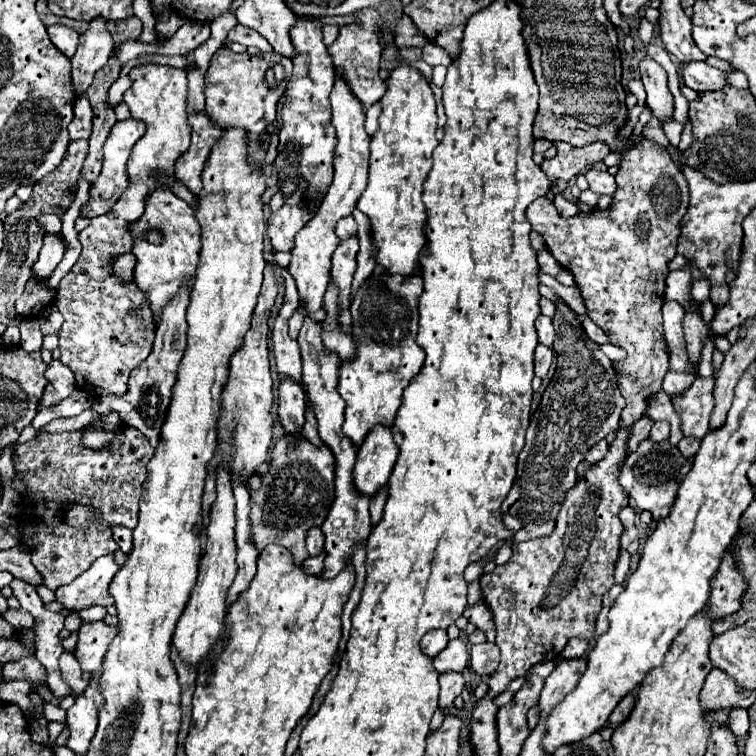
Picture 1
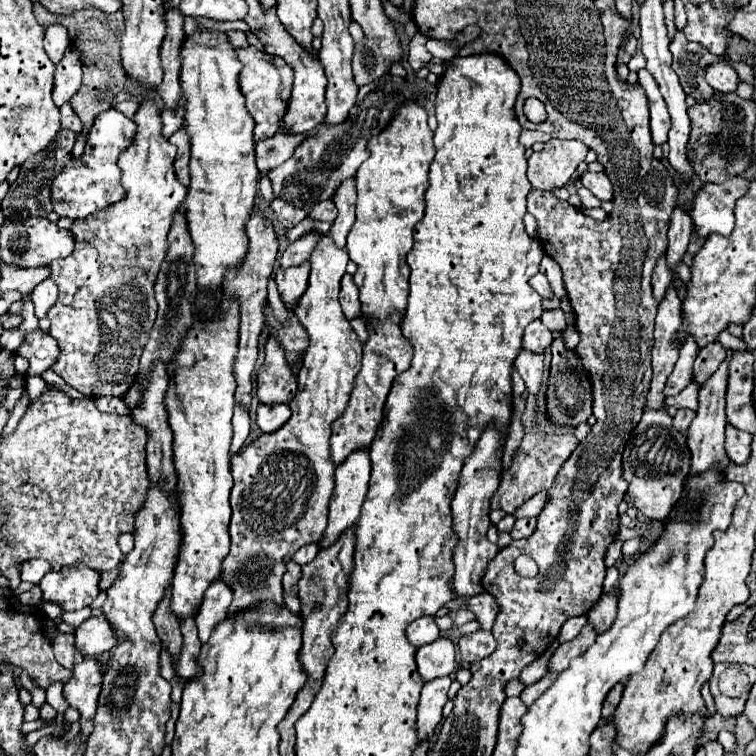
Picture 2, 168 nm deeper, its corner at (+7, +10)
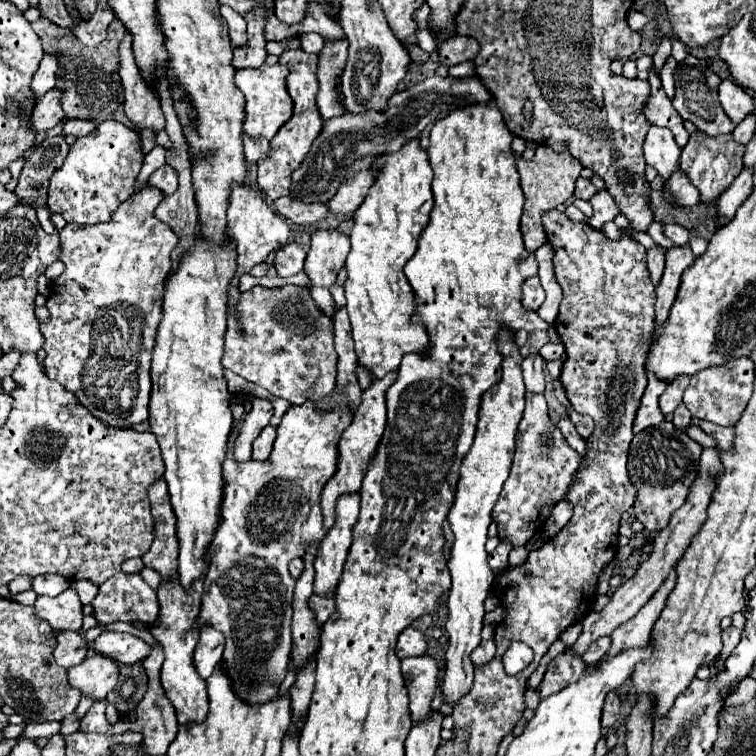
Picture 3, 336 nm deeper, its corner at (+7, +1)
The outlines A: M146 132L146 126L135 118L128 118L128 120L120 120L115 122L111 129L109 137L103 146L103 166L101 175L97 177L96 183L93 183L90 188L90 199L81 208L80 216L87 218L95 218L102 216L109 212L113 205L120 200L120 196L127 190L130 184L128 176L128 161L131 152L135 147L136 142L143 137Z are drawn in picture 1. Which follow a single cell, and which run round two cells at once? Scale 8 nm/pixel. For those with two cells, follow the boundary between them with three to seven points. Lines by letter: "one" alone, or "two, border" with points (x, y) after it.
A: one

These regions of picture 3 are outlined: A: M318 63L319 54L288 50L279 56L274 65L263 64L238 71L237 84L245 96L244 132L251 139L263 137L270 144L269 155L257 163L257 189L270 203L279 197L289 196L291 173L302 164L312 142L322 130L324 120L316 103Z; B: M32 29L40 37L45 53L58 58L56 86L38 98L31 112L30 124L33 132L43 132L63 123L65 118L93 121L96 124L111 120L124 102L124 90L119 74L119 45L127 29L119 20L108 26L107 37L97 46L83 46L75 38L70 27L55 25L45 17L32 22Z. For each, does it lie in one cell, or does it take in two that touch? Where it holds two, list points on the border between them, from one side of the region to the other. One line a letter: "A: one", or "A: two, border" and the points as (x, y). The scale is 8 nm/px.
A: two, border (277, 63), (283, 64), (288, 70), (286, 90), (292, 101), (292, 114), (269, 141)
B: two, border (54, 86), (62, 94), (60, 104), (65, 117)

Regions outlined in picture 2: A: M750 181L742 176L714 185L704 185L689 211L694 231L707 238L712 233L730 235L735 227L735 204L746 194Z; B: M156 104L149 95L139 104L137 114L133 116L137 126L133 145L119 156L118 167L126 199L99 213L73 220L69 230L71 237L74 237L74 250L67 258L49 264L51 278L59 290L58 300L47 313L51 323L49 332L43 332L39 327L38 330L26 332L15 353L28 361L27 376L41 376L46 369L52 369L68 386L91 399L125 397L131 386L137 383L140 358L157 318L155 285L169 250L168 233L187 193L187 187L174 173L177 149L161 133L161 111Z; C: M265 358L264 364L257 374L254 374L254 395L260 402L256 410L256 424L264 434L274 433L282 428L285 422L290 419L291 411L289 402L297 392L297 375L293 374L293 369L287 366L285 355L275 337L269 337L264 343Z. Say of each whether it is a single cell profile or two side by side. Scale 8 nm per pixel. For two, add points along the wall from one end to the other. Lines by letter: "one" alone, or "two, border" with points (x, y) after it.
A: one
B: two, border (48, 333), (58, 348), (57, 357), (51, 365), (52, 368)
C: two, border (288, 403), (274, 404), (260, 405)

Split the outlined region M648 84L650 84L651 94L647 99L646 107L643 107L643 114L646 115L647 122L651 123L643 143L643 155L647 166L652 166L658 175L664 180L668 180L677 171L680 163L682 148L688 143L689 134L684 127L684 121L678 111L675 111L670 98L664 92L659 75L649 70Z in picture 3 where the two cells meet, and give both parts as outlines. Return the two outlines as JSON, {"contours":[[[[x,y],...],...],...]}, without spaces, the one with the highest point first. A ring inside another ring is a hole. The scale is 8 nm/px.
{"contours":[[[[649,70],[648,84],[651,94],[647,99],[646,107],[643,107],[643,114],[647,122],[657,127],[665,127],[674,135],[675,143],[684,148],[688,143],[689,134],[684,127],[684,121],[678,111],[675,111],[670,98],[664,92],[659,75]]],[[[650,125],[643,143],[644,160],[658,171],[664,182],[679,168],[681,151],[670,130]]]]}

